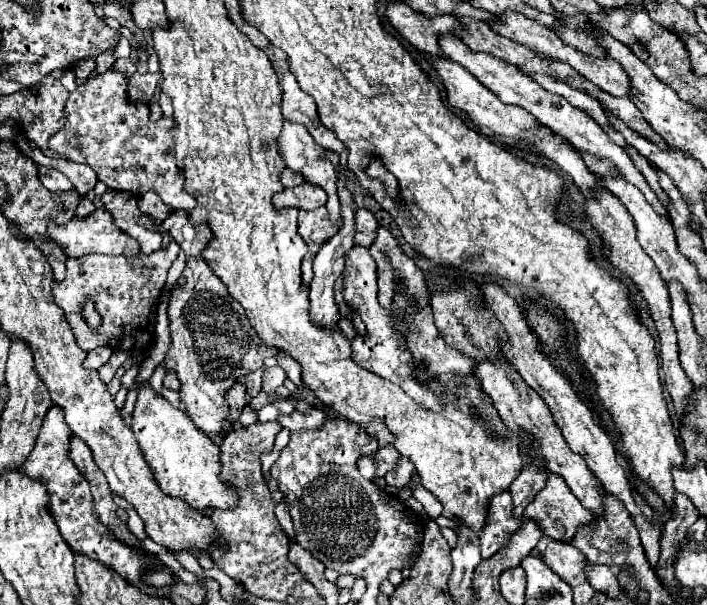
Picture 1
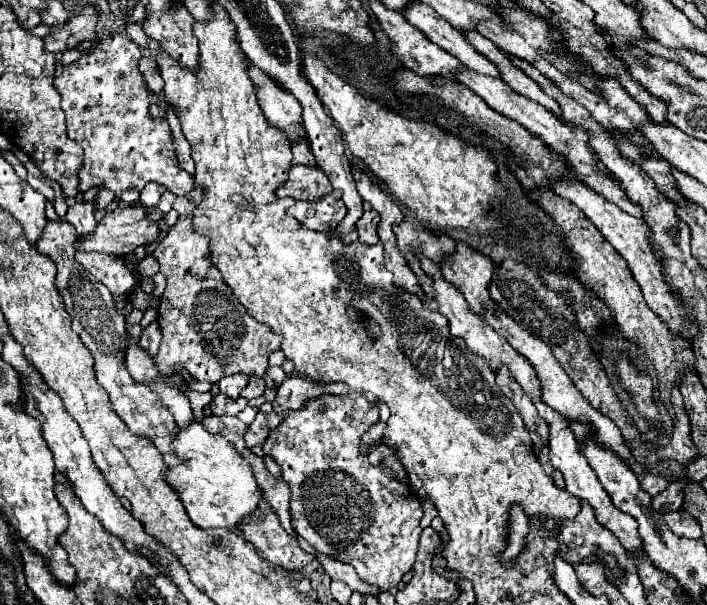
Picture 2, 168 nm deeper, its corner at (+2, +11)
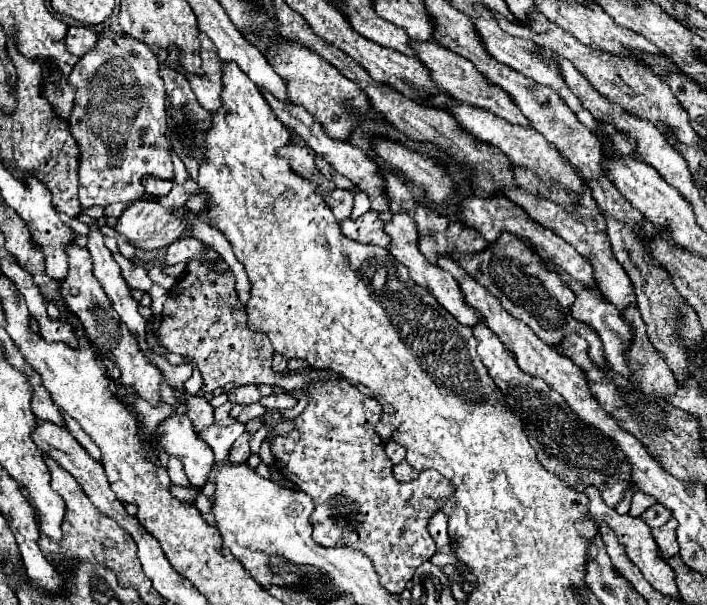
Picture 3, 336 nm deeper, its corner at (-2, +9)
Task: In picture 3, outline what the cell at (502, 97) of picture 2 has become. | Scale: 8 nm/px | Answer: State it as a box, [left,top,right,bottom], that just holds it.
[411,40,531,126]

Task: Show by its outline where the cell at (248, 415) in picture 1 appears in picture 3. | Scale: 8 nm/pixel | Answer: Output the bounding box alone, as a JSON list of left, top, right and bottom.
[215,402,235,426]

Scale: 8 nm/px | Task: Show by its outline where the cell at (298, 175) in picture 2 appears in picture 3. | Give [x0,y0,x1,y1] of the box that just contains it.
[277,144,319,179]

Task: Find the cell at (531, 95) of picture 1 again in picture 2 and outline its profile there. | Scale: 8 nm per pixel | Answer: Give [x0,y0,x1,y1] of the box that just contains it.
[401,2,499,78]

